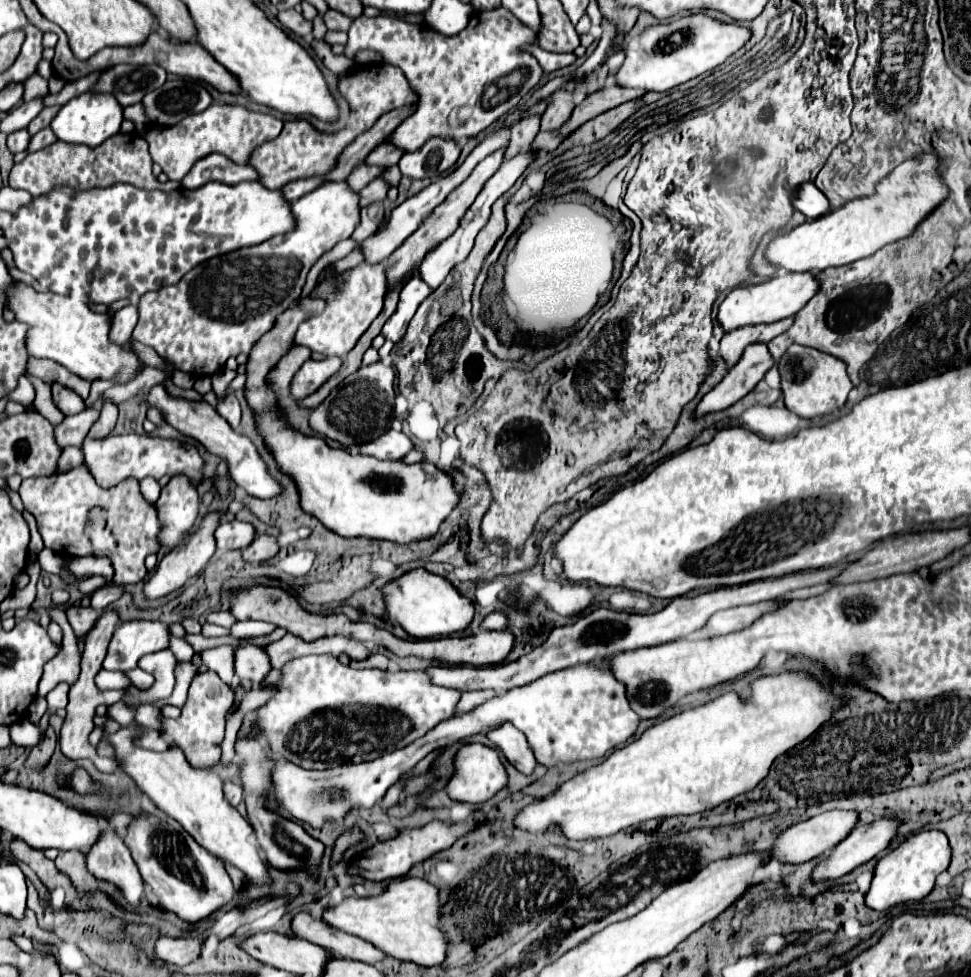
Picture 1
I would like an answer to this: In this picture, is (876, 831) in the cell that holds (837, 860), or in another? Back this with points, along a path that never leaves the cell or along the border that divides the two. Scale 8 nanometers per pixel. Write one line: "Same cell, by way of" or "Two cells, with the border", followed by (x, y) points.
Same cell, by way of (859, 849)

